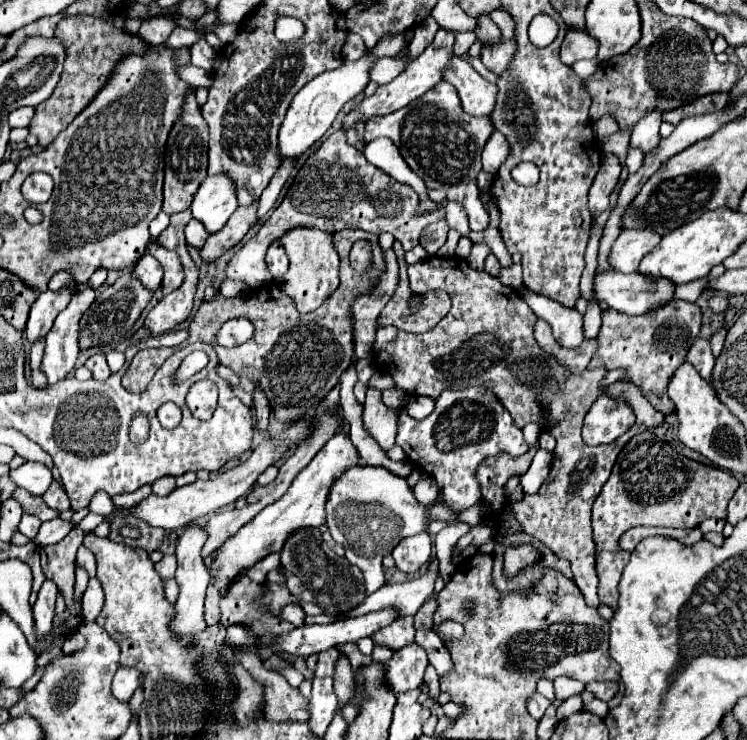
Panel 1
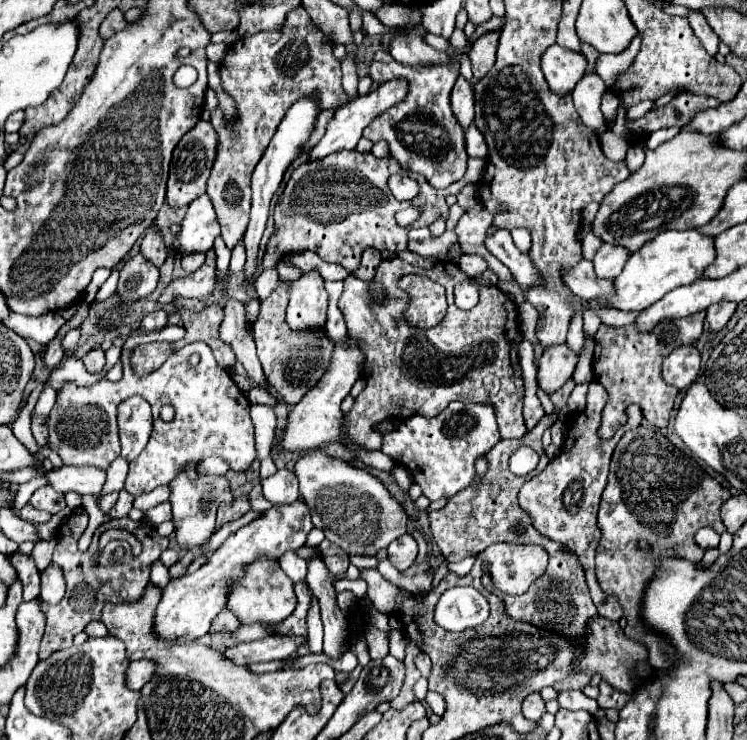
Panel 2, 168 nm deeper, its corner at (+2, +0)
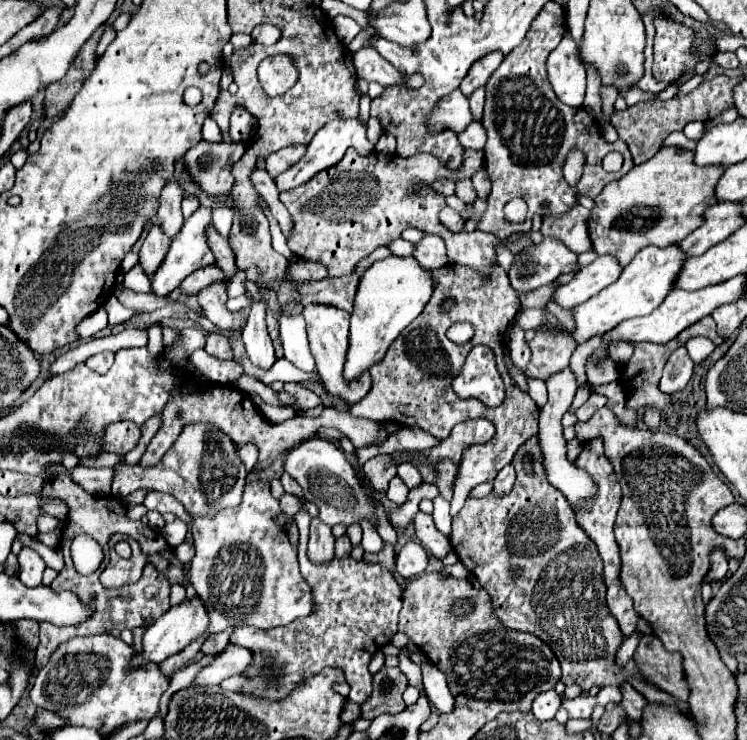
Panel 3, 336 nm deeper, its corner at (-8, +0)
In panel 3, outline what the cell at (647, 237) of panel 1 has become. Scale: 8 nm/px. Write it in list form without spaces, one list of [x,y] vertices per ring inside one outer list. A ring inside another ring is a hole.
[[[612,254],[598,256],[592,264],[584,266],[572,278],[572,282],[560,286],[554,294],[554,298],[564,308],[578,306],[584,300],[588,300],[590,296],[604,290],[604,286],[612,284],[620,276],[620,270],[622,270],[622,266],[620,266],[620,262],[616,262],[616,258],[612,258]]]

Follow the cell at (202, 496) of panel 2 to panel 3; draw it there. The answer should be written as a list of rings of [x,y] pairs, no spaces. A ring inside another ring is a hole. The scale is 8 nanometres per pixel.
[[[188,424],[164,456],[162,464],[154,468],[142,468],[140,464],[128,466],[124,462],[118,462],[114,466],[116,478],[112,478],[112,494],[116,498],[124,498],[138,488],[162,490],[182,502],[184,510],[192,518],[212,518],[212,514],[222,508],[238,506],[244,494],[248,472],[234,452],[236,446],[232,444],[232,440],[212,424]]]

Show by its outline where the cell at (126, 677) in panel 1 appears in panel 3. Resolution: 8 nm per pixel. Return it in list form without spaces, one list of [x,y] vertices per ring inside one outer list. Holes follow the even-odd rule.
[[[258,480],[246,484],[240,506],[224,508],[214,518],[196,518],[192,522],[190,532],[196,556],[190,562],[190,582],[208,608],[210,628],[180,654],[158,664],[158,670],[164,676],[172,678],[176,670],[188,664],[208,634],[238,624],[268,630],[286,626],[312,612],[310,586],[298,570],[296,548],[288,542],[288,534],[274,522],[276,514],[280,514],[280,506],[270,492],[270,484]]]

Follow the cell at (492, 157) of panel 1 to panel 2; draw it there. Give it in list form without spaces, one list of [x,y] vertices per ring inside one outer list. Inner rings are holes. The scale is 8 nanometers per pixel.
[[[474,124],[464,128],[464,144],[466,144],[468,156],[478,156],[478,158],[486,160],[486,142]]]

